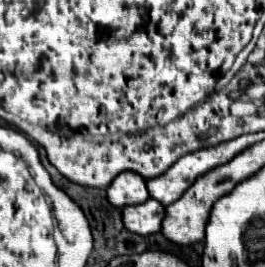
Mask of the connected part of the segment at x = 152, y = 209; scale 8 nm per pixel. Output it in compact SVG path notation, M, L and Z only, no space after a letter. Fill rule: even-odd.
M147 199L145 203L123 209L125 227L139 235L153 235L161 231L163 219L165 219L165 205L161 205L157 199Z

